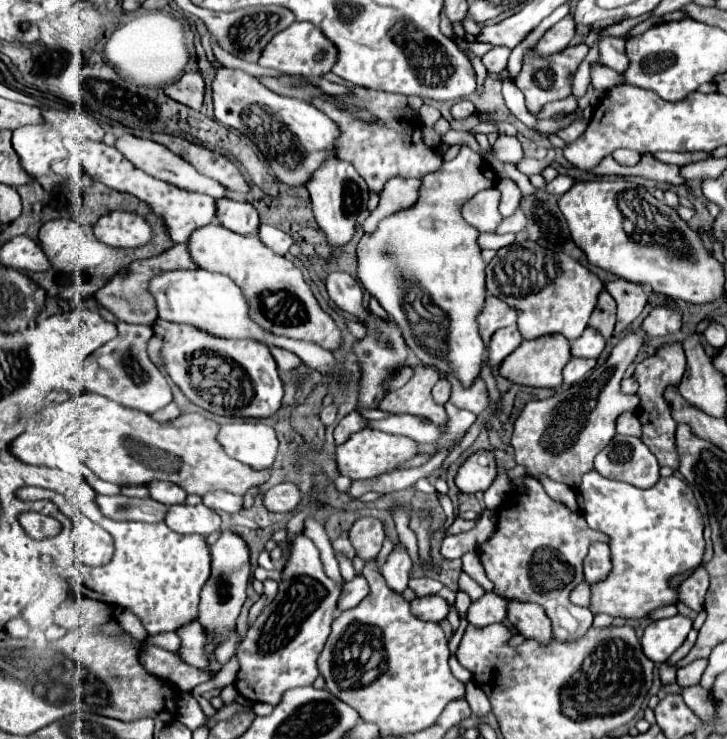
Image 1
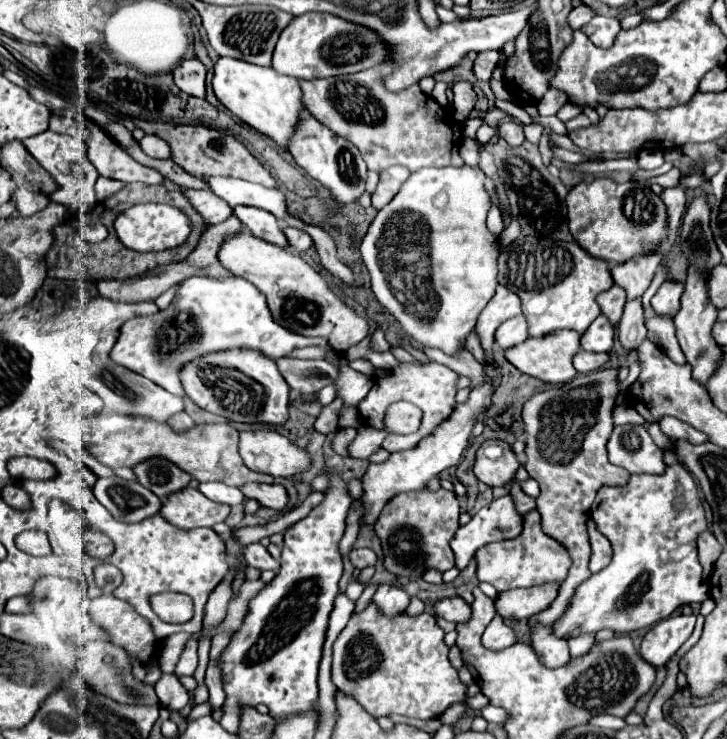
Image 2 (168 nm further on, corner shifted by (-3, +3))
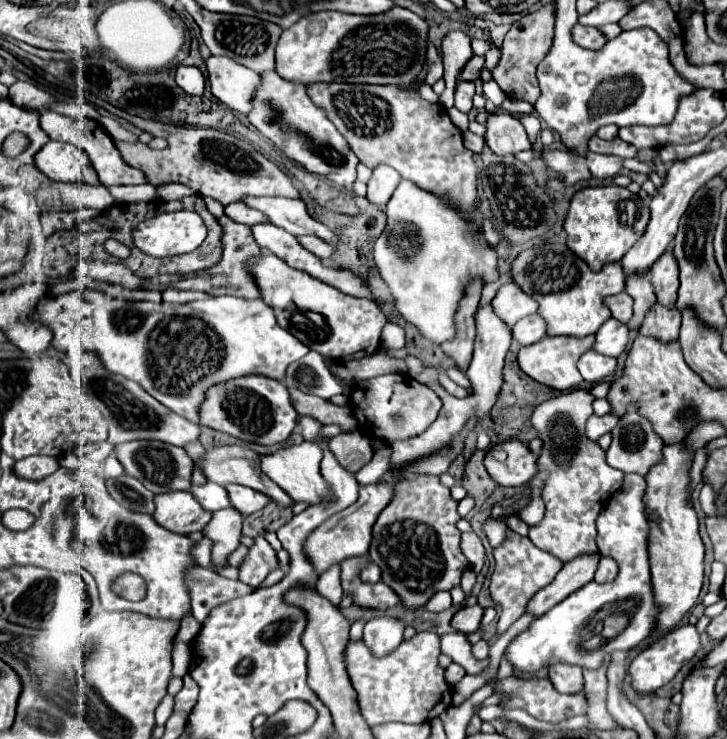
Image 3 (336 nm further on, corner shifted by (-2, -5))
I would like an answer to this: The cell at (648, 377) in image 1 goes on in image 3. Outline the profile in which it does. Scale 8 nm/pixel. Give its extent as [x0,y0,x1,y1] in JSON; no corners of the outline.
[639,304,681,342]

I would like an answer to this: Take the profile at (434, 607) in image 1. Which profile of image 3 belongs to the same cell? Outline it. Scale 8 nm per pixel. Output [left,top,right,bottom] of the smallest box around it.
[451,604,483,634]

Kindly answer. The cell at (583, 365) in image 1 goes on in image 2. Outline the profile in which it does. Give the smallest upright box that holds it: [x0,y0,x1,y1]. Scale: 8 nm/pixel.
[574,350,610,372]

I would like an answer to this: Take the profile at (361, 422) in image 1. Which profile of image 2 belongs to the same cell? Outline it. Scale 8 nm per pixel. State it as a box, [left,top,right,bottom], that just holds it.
[332,428,356,458]

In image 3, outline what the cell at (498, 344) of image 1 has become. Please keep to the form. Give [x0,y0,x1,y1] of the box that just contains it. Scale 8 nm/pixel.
[513,314,545,346]

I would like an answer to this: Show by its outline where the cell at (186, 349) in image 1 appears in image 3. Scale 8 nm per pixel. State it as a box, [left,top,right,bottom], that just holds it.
[199,374,299,446]

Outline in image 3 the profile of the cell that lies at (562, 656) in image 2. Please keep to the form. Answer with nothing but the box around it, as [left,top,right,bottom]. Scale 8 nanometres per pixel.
[547,662,583,694]

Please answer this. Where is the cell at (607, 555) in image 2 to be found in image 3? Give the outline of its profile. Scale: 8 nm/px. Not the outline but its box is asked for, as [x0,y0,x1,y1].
[595,556,617,584]

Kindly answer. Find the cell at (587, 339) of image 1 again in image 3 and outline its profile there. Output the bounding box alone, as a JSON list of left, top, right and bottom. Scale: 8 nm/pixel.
[593,318,629,356]

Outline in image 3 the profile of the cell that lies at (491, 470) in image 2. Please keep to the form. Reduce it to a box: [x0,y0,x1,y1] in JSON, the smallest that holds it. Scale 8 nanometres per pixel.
[485,440,537,486]

